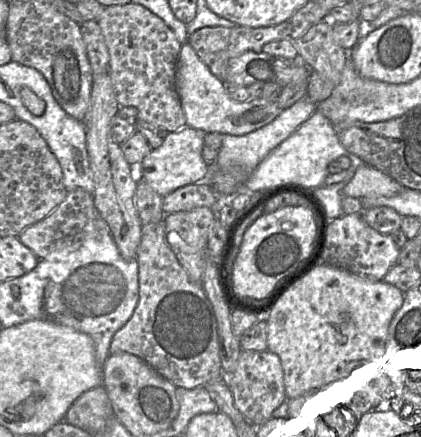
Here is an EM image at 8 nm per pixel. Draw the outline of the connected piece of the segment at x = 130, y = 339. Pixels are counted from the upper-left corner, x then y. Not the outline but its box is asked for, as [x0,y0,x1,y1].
[109,219,223,388]

